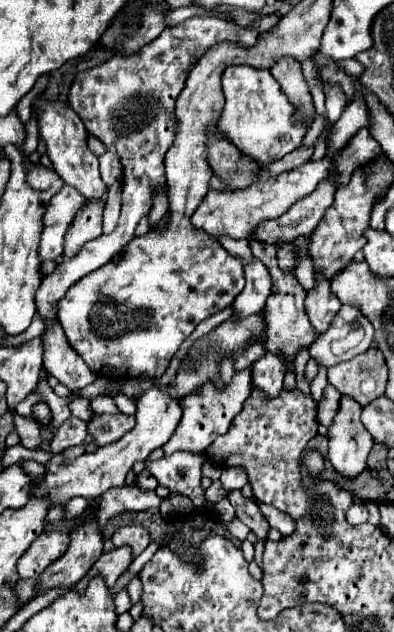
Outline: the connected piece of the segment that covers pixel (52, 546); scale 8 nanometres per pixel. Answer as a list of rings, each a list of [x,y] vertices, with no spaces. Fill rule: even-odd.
[[[51,531],[51,533],[41,533],[33,545],[25,551],[25,555],[21,555],[21,559],[17,561],[17,573],[21,579],[35,579],[41,571],[45,571],[45,567],[55,561],[57,557],[61,557],[61,553],[65,553],[69,543],[69,533],[61,533],[61,531]]]

